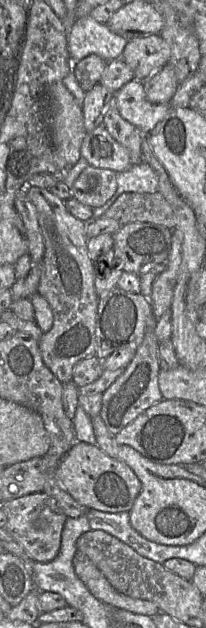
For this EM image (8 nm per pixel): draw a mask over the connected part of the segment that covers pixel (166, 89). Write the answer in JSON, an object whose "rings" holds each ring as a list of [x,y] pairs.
{"rings":[[[170,63],[153,72],[143,83],[147,100],[154,104],[169,104],[179,86]]]}

